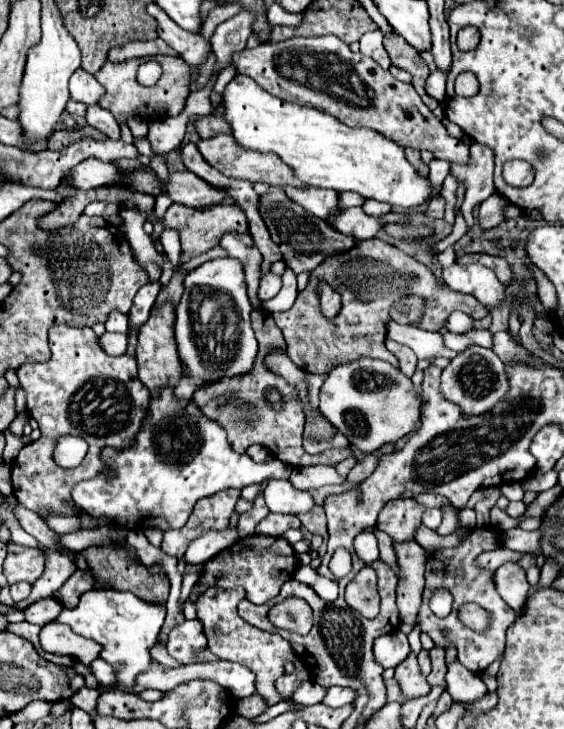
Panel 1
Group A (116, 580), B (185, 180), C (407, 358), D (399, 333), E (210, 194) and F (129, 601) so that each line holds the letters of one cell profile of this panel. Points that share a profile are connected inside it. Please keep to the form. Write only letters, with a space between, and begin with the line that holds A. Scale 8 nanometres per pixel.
A
B E
C
D
F

